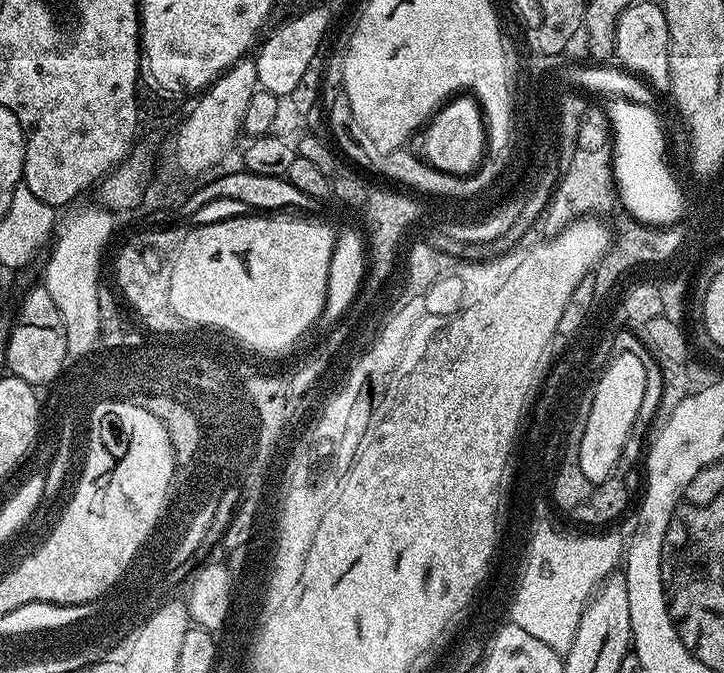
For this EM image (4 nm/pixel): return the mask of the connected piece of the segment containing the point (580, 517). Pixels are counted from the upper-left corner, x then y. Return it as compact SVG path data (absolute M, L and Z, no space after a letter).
M647 351L643 355L644 370L646 370L646 395L642 398L642 407L638 410L638 418L632 427L632 435L628 437L626 446L622 450L622 454L618 458L618 466L612 472L610 478L606 478L601 484L593 487L590 498L586 498L586 502L582 502L582 506L578 506L574 510L574 520L581 526L587 524L604 524L600 526L608 526L611 520L616 520L628 508L628 503L632 500L632 487L636 484L636 467L641 467L642 457L646 452L646 441L648 436L648 423L652 420L652 415L660 408L660 399L664 396L664 376L660 363L652 357L652 353Z

